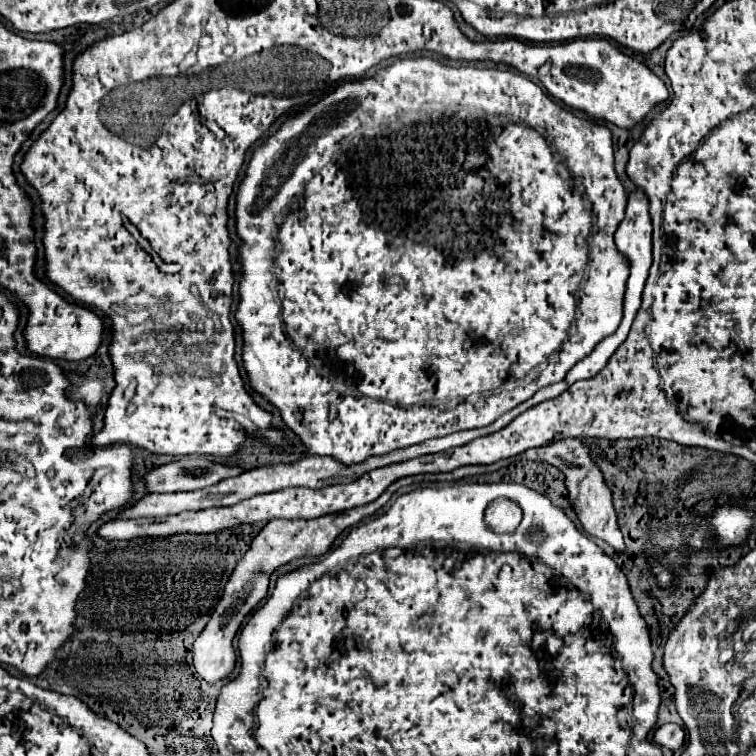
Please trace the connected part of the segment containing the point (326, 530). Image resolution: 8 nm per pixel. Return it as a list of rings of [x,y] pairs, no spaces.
[[[329,513],[323,517],[311,519],[311,521],[307,521],[307,519],[273,519],[259,531],[259,535],[251,543],[247,555],[243,557],[243,561],[237,563],[233,575],[229,577],[229,583],[225,587],[225,595],[219,601],[219,605],[215,607],[211,621],[201,631],[201,635],[195,639],[193,665],[195,665],[197,673],[207,683],[217,683],[217,681],[221,681],[233,673],[235,663],[237,663],[233,639],[235,639],[245,615],[249,615],[251,609],[267,595],[269,575],[273,573],[273,569],[277,569],[283,563],[289,563],[291,559],[327,553],[331,543],[335,541],[335,537],[339,537],[347,529],[345,525],[349,521],[351,521],[351,515],[345,517],[341,513]]]

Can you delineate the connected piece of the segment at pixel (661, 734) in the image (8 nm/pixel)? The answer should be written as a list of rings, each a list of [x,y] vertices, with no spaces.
[[[665,723],[661,727],[655,729],[653,733],[653,741],[659,745],[659,747],[667,747],[671,751],[677,751],[681,745],[683,745],[683,739],[685,739],[685,733],[679,725],[675,723]]]

